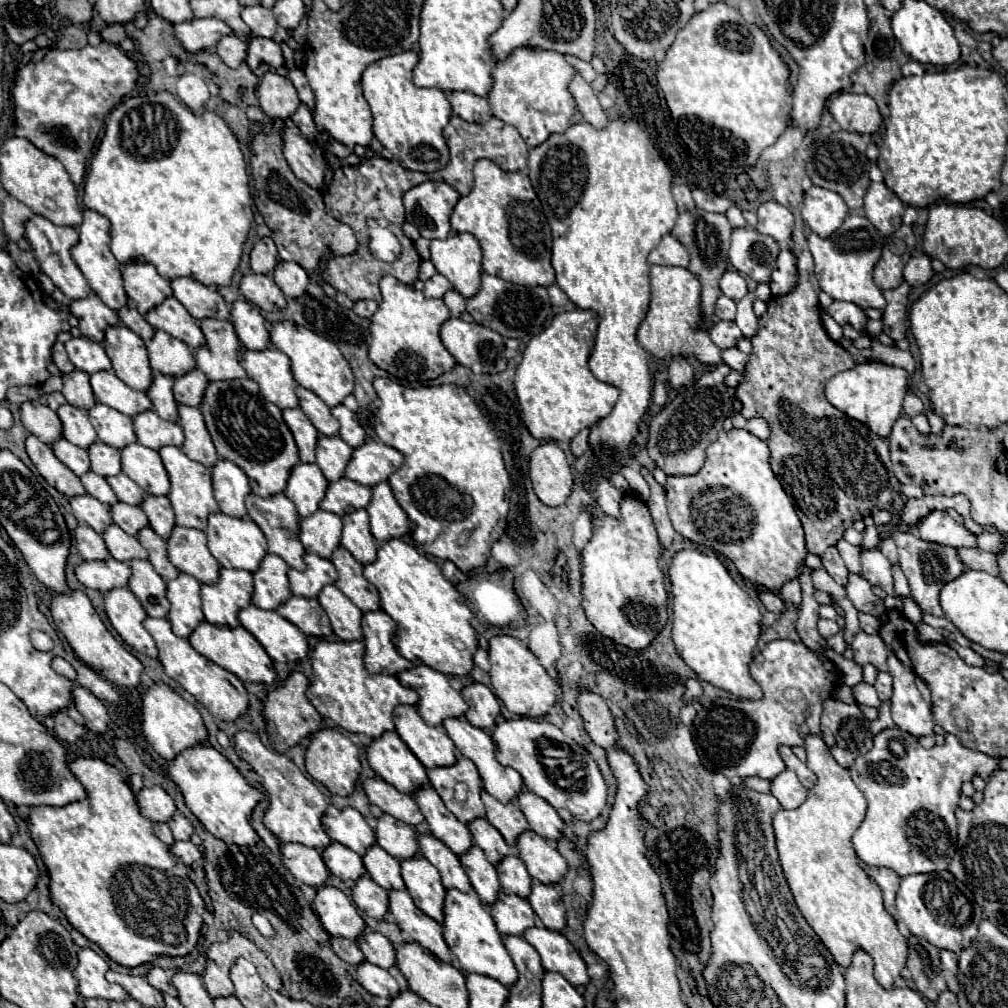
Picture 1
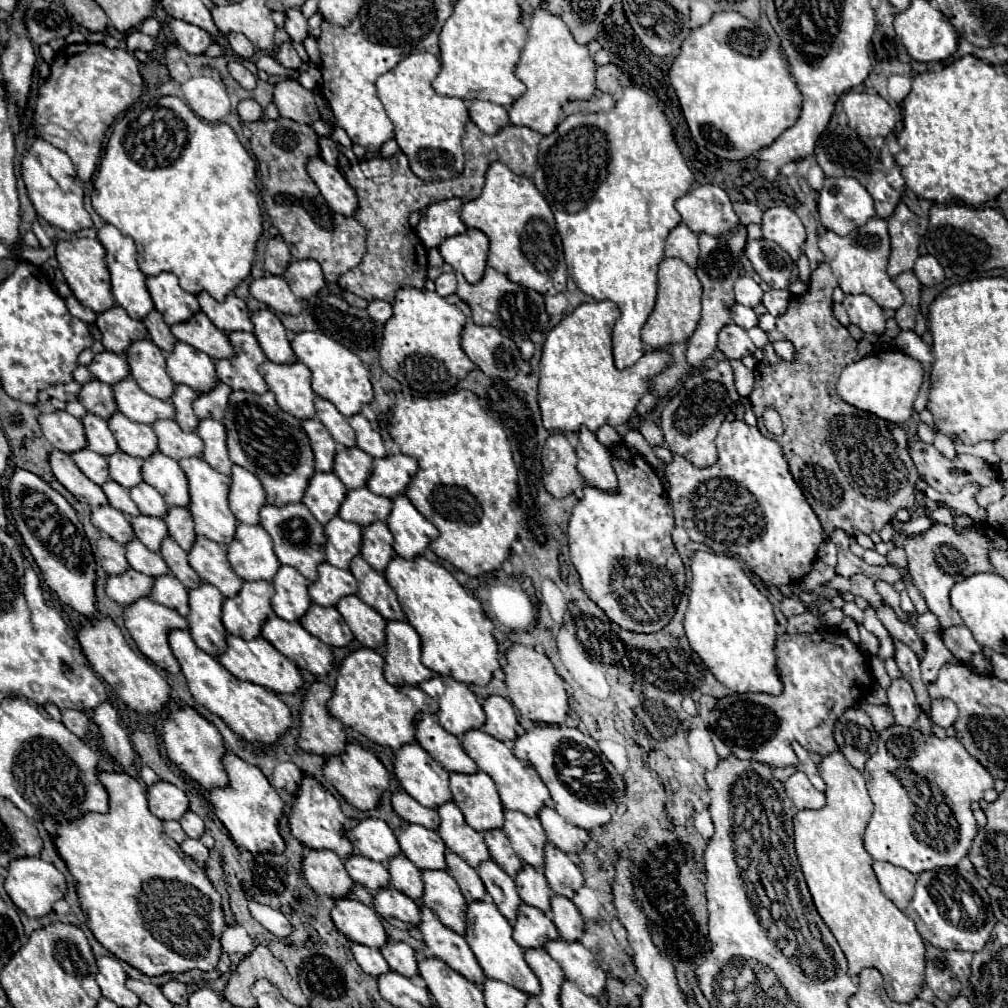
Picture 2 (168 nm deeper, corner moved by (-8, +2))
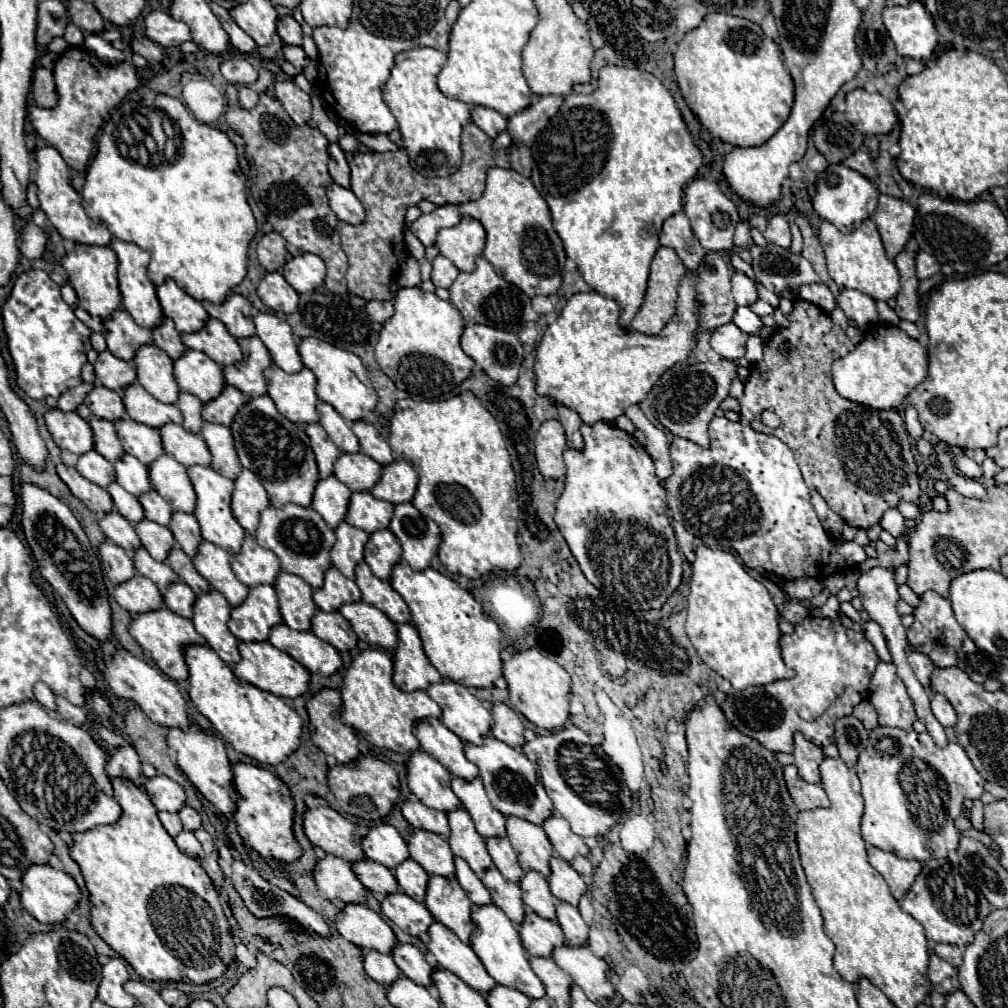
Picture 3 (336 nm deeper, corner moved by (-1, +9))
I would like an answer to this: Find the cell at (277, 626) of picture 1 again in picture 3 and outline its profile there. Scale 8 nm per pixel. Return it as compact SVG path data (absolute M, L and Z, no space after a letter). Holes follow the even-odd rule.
M280 623L272 627L270 639L276 649L288 653L298 663L302 663L310 673L318 675L332 675L342 667L340 653L326 641L318 639L312 631L294 631L288 625Z

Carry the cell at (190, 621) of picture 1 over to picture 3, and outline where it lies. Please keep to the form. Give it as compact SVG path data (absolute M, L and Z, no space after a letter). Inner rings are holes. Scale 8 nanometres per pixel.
M210 591L196 599L192 623L222 661L226 661L228 665L236 665L240 661L240 653L238 639L228 629L230 611L232 607L224 599L224 595L218 591Z

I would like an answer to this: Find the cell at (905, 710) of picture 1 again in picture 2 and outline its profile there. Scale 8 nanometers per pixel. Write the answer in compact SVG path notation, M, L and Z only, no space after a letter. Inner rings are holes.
M933 700L931 710L925 714L929 716L931 724L941 726L941 728L949 728L949 726L953 726L953 722L957 718L957 706L951 700Z

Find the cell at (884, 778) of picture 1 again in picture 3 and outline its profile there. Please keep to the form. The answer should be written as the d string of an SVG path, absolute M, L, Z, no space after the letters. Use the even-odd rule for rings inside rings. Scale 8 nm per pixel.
M876 727L870 733L870 745L860 753L856 773L862 783L862 797L866 805L862 815L864 841L884 851L890 851L902 859L940 859L946 857L948 851L956 849L958 829L954 821L960 815L962 803L966 797L980 799L984 791L982 775L974 769L966 751L958 743L948 743L948 747L940 749L928 733L906 733L898 727Z

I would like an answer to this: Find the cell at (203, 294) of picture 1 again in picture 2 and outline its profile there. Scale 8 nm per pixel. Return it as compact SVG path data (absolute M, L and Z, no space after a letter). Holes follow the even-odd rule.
M199 292L197 294L201 310L207 314L207 318L223 332L235 332L235 330L245 330L251 332L253 324L249 320L251 312L245 306L241 298L235 294L227 294L223 302L217 302L209 292Z

